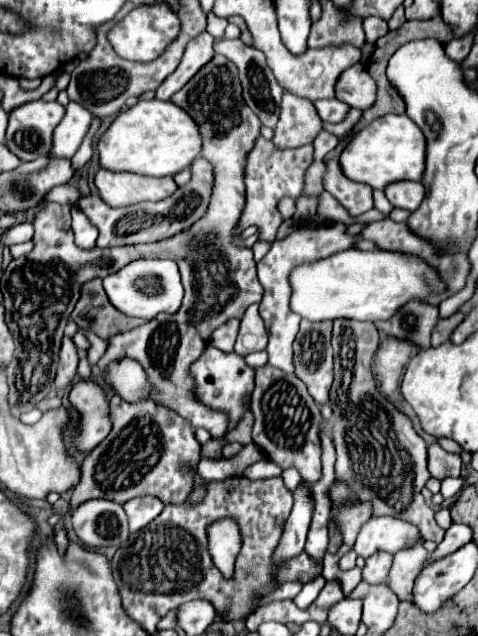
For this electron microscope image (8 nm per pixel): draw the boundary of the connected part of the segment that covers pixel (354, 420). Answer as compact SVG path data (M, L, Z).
M334 320L332 346L334 346L334 382L330 390L330 406L334 410L334 426L332 426L332 442L336 446L336 482L346 484L352 490L356 502L370 502L374 506L374 514L378 516L394 516L406 522L412 522L420 528L422 538L442 542L444 530L434 520L434 510L428 508L420 490L430 478L428 472L428 454L426 442L414 432L408 416L398 412L392 402L388 402L374 382L370 360L378 350L378 330L372 322L356 322L356 320Z

